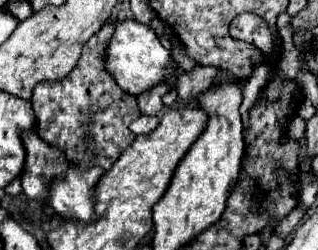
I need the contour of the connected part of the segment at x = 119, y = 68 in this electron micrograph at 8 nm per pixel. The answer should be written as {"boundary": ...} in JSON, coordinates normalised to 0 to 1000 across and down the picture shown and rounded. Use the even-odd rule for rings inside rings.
{"boundary":[[[371,84],[365,132],[333,196],[333,276],[358,300],[365,332],[409,380],[447,380],[491,340],[528,332],[553,308],[560,260],[547,252],[535,204],[503,172],[497,140],[478,108],[447,100],[434,84]]]}

